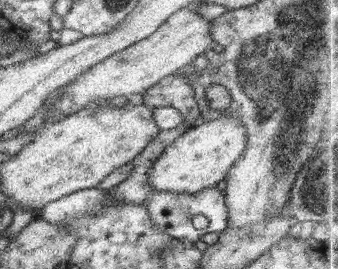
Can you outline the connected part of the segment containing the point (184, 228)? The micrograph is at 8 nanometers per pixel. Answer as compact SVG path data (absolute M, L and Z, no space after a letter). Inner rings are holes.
M217 186L205 188L195 194L186 192L154 192L153 198L147 203L146 209L153 222L160 228L160 231L174 236L177 240L196 243L201 236L210 232L221 232L228 228L228 208L226 205L224 191L219 190ZM193 216L205 216L209 221L206 229L195 229L193 225Z

